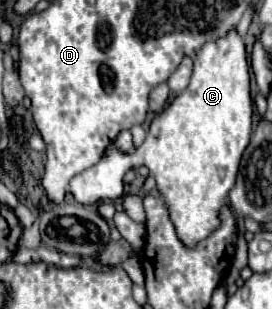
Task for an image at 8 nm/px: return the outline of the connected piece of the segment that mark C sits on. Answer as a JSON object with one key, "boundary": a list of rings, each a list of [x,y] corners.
{"boundary":[[[231,29],[225,37],[215,41],[207,41],[195,55],[193,61],[193,75],[191,83],[185,91],[181,91],[167,109],[155,115],[147,137],[141,147],[133,153],[117,155],[117,147],[109,145],[91,169],[79,173],[71,181],[71,193],[79,205],[97,207],[105,201],[117,201],[123,197],[123,177],[129,169],[147,167],[157,181],[159,193],[165,197],[165,203],[171,213],[171,221],[179,233],[179,239],[185,245],[195,245],[207,235],[211,235],[219,225],[219,209],[225,205],[227,191],[235,185],[235,177],[239,171],[239,161],[249,145],[251,139],[251,125],[253,125],[253,101],[251,101],[251,71],[249,71],[249,55],[243,37],[237,29]]]}

